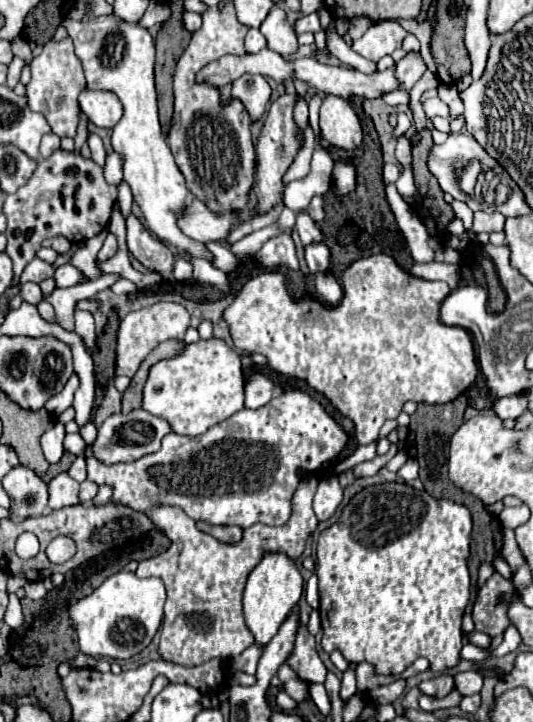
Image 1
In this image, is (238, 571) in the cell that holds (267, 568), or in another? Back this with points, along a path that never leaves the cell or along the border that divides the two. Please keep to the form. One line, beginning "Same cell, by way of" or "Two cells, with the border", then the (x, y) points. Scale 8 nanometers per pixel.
Two cells, with the border (247, 625), (245, 620), (243, 620), (243, 592), (248, 575), (260, 562), (266, 549), (286, 550)

